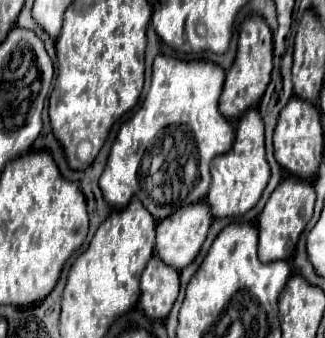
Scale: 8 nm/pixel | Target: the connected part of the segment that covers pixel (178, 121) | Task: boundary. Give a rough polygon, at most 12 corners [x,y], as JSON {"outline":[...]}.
{"outline":[[159,55],[99,179],[161,221],[205,199],[235,135],[225,71]]}

